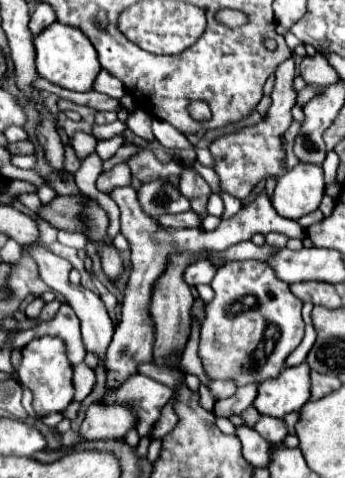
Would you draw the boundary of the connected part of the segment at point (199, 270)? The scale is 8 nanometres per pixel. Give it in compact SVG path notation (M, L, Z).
M200 260L190 264L184 270L184 282L188 286L198 286L198 284L210 284L216 274L216 268L210 264L210 260Z

